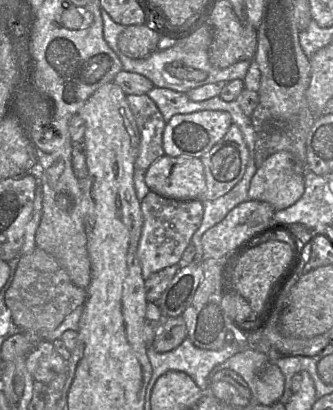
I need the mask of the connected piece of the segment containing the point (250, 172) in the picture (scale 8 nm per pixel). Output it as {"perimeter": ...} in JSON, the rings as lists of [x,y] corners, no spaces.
{"perimeter":[[[251,157],[247,169],[240,182],[227,194],[214,201],[203,200],[203,219],[192,236],[191,243],[195,246],[196,253],[193,259],[194,263],[203,263],[203,234],[214,225],[220,223],[227,214],[239,204],[249,201],[248,192],[252,178],[256,174],[258,167],[255,165],[254,157]]]}

